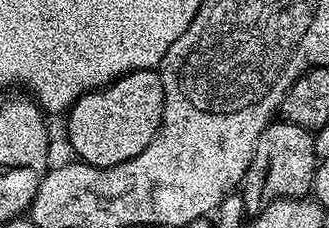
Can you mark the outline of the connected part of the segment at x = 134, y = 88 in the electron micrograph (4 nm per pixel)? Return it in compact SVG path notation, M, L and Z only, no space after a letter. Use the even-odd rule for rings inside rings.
M137 69L109 82L108 85L85 93L68 110L69 145L86 165L115 167L135 159L155 139L161 126L165 96L157 69Z

